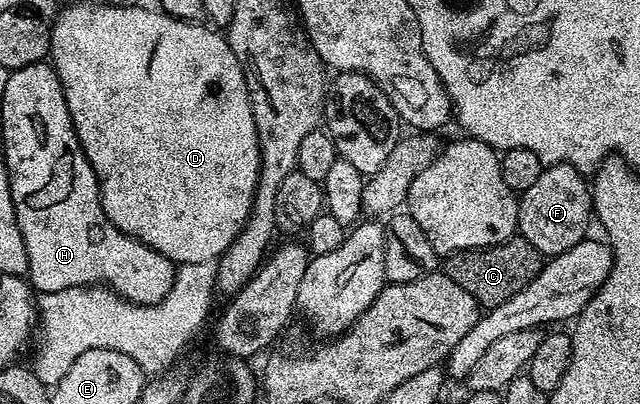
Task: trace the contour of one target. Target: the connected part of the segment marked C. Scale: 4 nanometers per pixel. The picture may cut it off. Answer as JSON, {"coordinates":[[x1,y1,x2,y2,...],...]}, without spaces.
{"coordinates":[[514,236,501,242,498,246,487,246,483,250,466,250,460,254,450,254,444,259,443,273,463,292,471,292,478,307,488,308,503,304,503,300,511,300,515,292,527,288,531,280,543,265,543,255,530,242,520,236]]}

